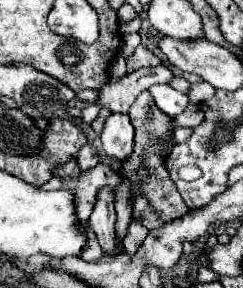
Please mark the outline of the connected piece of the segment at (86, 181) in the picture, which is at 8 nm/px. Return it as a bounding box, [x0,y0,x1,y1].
[44,164,122,222]

